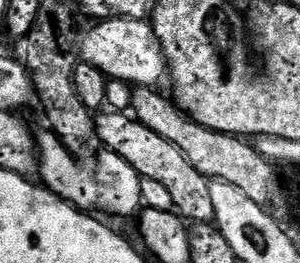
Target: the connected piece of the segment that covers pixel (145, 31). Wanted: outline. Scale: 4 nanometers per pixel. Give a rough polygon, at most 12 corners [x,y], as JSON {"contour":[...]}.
{"contour":[[108,18],[80,38],[81,61],[135,87],[168,63],[153,25]]}

